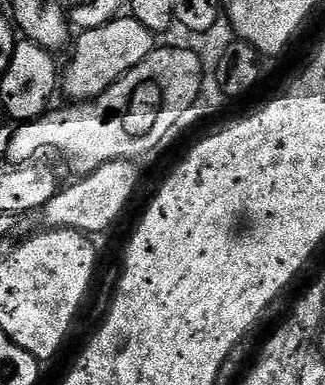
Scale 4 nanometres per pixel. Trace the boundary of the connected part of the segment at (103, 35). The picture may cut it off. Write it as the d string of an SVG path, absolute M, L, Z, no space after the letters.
M119 16L100 28L83 30L73 43L74 55L66 66L66 75L61 75L61 93L66 93L70 97L69 101L74 104L92 102L128 71L136 68L155 49L156 34L133 16Z

